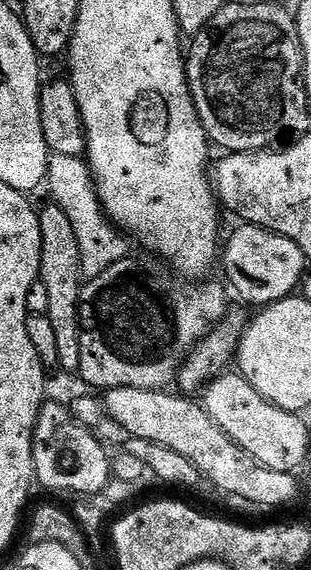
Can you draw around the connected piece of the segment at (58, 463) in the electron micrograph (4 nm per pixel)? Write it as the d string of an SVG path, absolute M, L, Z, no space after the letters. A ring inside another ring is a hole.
M53 402L44 403L34 438L35 475L41 488L43 486L53 492L63 488L69 492L87 491L91 494L104 488L111 474L107 452L85 428L87 426L79 422L67 409Z

